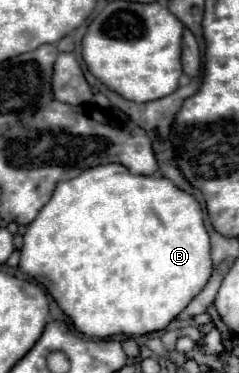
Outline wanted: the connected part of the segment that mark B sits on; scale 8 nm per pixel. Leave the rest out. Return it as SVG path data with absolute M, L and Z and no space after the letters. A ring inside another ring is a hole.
M106 164L106 166L96 166L90 170L84 170L74 180L56 184L50 202L38 212L34 222L30 222L24 232L24 244L20 250L18 268L22 274L26 274L34 280L42 280L46 284L48 292L52 294L52 298L56 300L60 310L70 318L70 322L74 324L74 328L80 334L84 334L88 338L104 340L104 338L118 336L118 334L142 336L142 334L150 334L156 330L164 330L188 306L188 302L198 294L198 290L202 290L202 286L208 282L208 278L212 274L212 260L210 260L210 240L208 240L208 232L204 228L202 210L200 210L200 204L190 194L178 190L170 180L166 180L162 176L134 176L124 166Z

